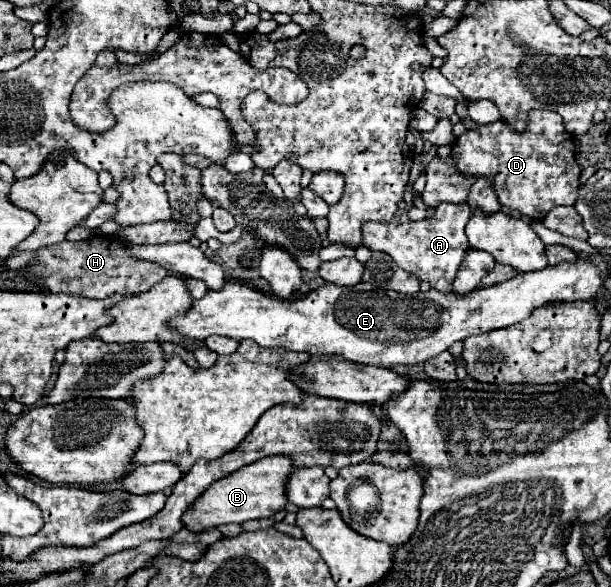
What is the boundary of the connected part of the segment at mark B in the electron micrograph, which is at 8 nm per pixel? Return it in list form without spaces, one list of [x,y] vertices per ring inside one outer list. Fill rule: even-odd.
[[[286,455],[278,457],[264,457],[260,461],[254,461],[232,475],[216,481],[206,489],[206,493],[190,507],[190,511],[182,517],[184,525],[190,531],[204,531],[216,525],[226,525],[226,523],[244,523],[250,519],[264,519],[272,517],[274,513],[282,511],[284,505],[288,503],[286,495],[286,485],[290,471],[294,469],[294,463]]]

